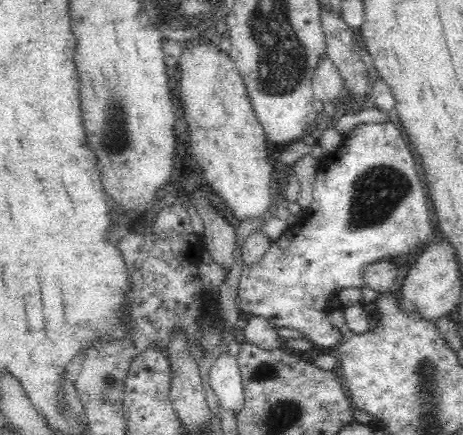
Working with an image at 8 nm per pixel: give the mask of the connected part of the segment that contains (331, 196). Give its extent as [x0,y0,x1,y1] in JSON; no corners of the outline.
[237,122,433,347]

